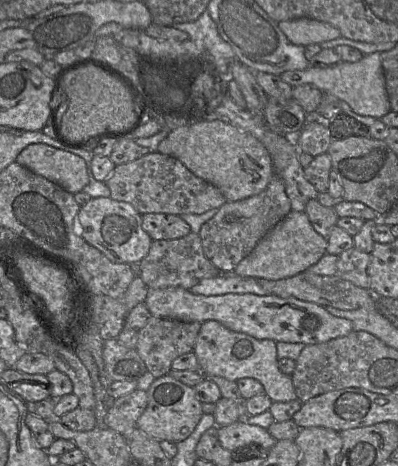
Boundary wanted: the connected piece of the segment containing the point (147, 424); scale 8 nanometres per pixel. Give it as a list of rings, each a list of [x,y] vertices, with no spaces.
[[[167,374],[156,378],[146,393],[148,404],[136,424],[139,430],[157,441],[174,443],[183,441],[192,434],[203,415],[202,403],[196,398],[193,387]]]

